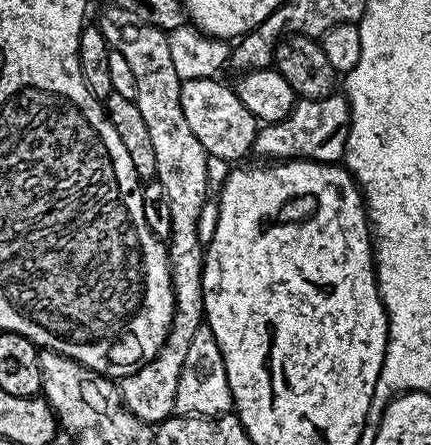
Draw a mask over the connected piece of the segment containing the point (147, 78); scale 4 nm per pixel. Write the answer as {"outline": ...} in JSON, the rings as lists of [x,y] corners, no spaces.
{"outline":[[[133,22],[137,24],[109,24],[104,25],[105,41],[109,43],[119,54],[123,54],[123,59],[131,66],[131,71],[135,73],[135,90],[137,91],[137,105],[139,106],[139,114],[143,114],[143,123],[147,125],[147,130],[151,133],[151,143],[155,150],[155,166],[157,167],[156,183],[163,186],[163,190],[167,190],[167,202],[171,205],[171,234],[167,241],[167,251],[169,254],[169,273],[171,274],[171,282],[173,283],[173,321],[169,327],[167,338],[163,342],[163,346],[159,350],[159,354],[149,364],[144,364],[138,372],[133,372],[129,376],[120,377],[119,387],[121,397],[125,403],[125,409],[135,418],[139,418],[144,424],[156,426],[162,420],[168,420],[174,415],[173,407],[175,406],[175,390],[179,386],[179,374],[183,370],[183,361],[187,358],[187,350],[191,347],[191,338],[195,335],[195,330],[199,330],[199,326],[205,319],[205,307],[203,306],[203,266],[205,265],[205,248],[203,242],[199,238],[199,218],[203,214],[203,206],[210,199],[211,189],[209,187],[209,175],[207,174],[207,162],[209,161],[209,153],[199,142],[199,138],[195,138],[195,133],[192,132],[191,126],[187,126],[187,118],[183,118],[183,106],[181,105],[181,86],[183,81],[175,72],[174,63],[171,62],[170,47],[168,46],[168,35],[161,28],[156,28],[144,22]]]}

